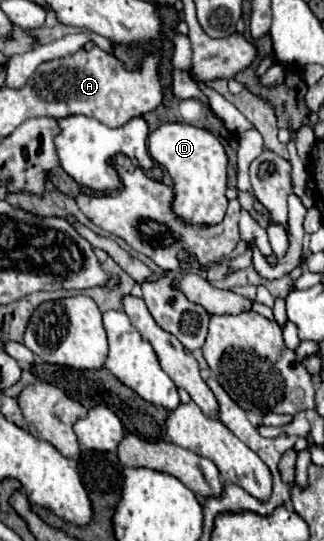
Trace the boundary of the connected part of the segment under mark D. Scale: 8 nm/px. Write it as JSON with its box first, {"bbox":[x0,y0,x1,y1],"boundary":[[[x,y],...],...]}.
{"bbox":[148,122,228,224],"boundary":[[[168,122],[150,132],[148,148],[152,158],[162,164],[174,180],[174,212],[194,224],[218,224],[226,214],[226,166],[228,158],[220,142],[202,128]]]}

